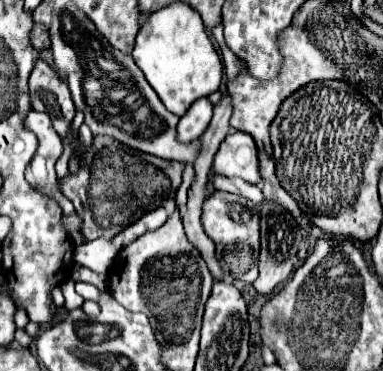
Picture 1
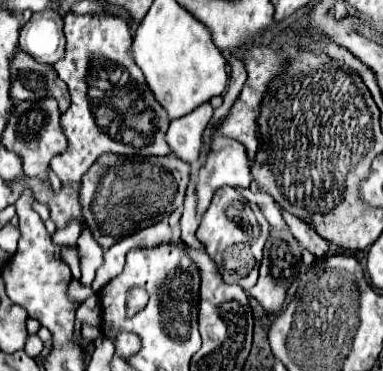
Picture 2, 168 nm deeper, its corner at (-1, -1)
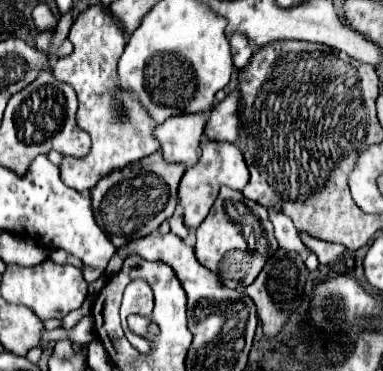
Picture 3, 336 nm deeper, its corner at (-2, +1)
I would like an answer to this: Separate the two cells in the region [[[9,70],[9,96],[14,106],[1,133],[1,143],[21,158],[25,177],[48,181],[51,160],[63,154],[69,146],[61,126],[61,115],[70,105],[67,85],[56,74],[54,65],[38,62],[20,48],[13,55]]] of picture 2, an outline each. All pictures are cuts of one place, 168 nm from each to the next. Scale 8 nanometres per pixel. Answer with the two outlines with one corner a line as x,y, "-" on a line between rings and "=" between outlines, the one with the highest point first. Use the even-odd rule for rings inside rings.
18,48
9,65
10,91
13,103
52,96
64,113
70,105
67,85
56,74
54,65
38,62
=
46,95
46,98
14,103
11,115
7,119
7,126
1,133
1,143
21,158
25,177
48,181
51,160
67,150
69,144
61,126
61,115
63,113
59,111
57,100
50,95

